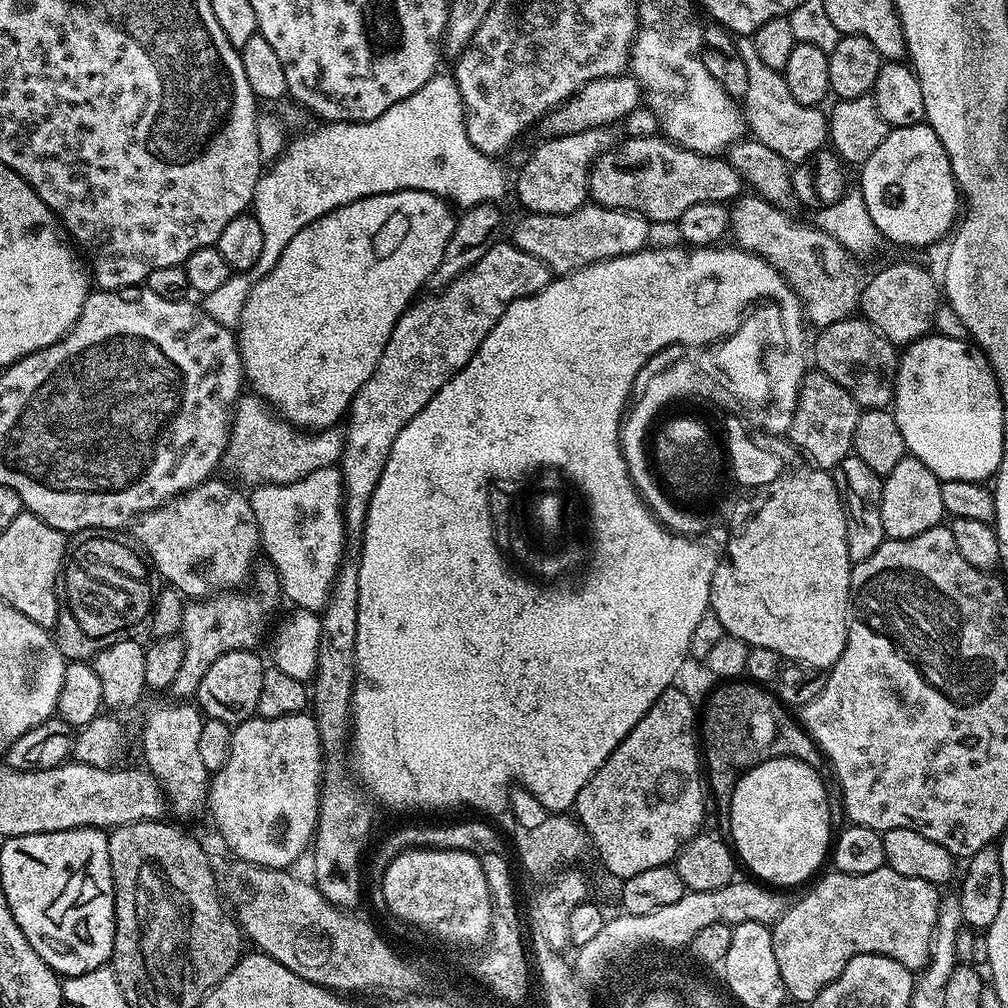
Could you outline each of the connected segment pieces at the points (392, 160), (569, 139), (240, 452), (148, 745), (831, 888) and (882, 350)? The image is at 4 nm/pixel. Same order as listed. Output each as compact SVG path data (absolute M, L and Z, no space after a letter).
M437 74L433 76L430 82L426 82L426 86L422 86L422 90L418 90L414 94L410 94L410 98L402 98L402 102L398 102L394 106L390 106L390 110L386 110L386 114L382 114L373 120L367 120L361 124L337 124L335 122L325 123L324 128L318 128L309 136L304 136L301 140L294 139L287 145L286 151L275 163L271 165L272 172L265 171L261 175L260 181L256 184L256 195L254 197L254 215L258 226L262 226L262 254L258 254L258 262L254 262L254 266L250 266L244 272L236 272L229 275L226 282L222 282L222 286L218 286L218 290L214 290L209 296L203 297L202 307L210 319L218 322L224 328L232 330L239 325L240 311L248 297L248 291L258 283L265 274L273 268L278 262L278 258L282 254L282 250L286 250L286 246L290 242L290 238L294 238L294 234L298 234L298 230L302 230L310 222L314 222L318 218L322 218L326 214L330 214L336 208L346 206L355 200L361 200L367 196L377 196L378 194L386 194L387 192L401 192L409 188L410 190L418 190L419 192L433 192L435 196L441 197L453 205L460 204L461 209L473 208L475 204L486 204L489 202L500 202L504 196L504 172L496 165L497 161L493 157L486 156L484 153L472 145L470 138L466 134L466 126L464 125L464 103L462 102L462 94L458 90L455 79L451 75L443 76Z
M595 128L569 136L545 139L528 156L516 176L516 196L528 212L538 214L570 214L589 199L588 174L594 159L613 147L611 131Z
M244 394L237 399L230 413L228 444L224 447L222 468L240 486L289 484L306 478L306 474L314 474L314 470L339 465L343 454L344 432L339 427L312 431L293 428L268 408L259 396Z
M172 703L176 704L164 704L148 716L144 726L143 763L160 784L160 791L164 794L170 812L176 816L196 816L208 806L210 773L206 766L202 766L202 757L198 751L198 734L202 734L205 717L195 703Z
M887 866L870 870L870 874L846 874L835 870L829 872L829 876L821 875L811 885L813 888L797 904L793 903L786 909L780 920L771 925L778 974L782 974L784 991L791 999L793 996L798 1003L810 1006L821 990L834 982L834 978L838 978L842 970L846 970L850 958L862 954L889 956L894 958L894 962L902 962L902 966L906 966L914 974L928 967L928 961L932 959L932 941L942 916L941 889L937 885L922 878L898 874L898 870Z
M849 318L819 329L816 340L815 367L825 372L842 390L854 398L861 409L887 409L894 400L896 386L897 345L891 344L873 324L863 318Z

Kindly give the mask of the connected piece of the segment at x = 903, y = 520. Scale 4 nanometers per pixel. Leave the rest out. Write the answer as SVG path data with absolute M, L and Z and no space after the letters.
M906 454L894 470L882 480L884 489L880 499L880 513L884 535L889 540L905 540L922 534L922 530L941 527L946 513L942 506L942 481L916 456Z

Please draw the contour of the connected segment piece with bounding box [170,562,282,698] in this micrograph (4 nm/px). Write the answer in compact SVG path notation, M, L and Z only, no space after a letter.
M264 562L262 564L260 569L258 569L259 567L255 569L255 572L257 571L256 592L220 590L215 594L209 594L203 598L196 598L191 602L185 603L184 617L182 618L182 626L180 627L180 636L184 642L184 657L182 658L182 667L178 669L178 678L174 678L170 689L171 695L176 695L173 697L195 697L198 686L202 682L204 675L206 675L206 670L210 670L210 666L214 662L218 662L218 658L222 658L222 654L259 649L259 644L264 640L263 632L267 630L268 623L271 622L272 615L275 614L280 600L282 604L280 575L277 574L275 568L270 563Z

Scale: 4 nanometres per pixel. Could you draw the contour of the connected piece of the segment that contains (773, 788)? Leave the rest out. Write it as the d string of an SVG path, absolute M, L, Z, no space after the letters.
M774 756L748 769L734 786L730 822L726 828L732 831L730 844L739 863L743 867L745 864L757 881L768 886L800 884L808 879L811 881L821 871L820 863L829 859L834 825L828 809L828 788L820 775L817 769L811 768L806 762L795 760L793 756Z

